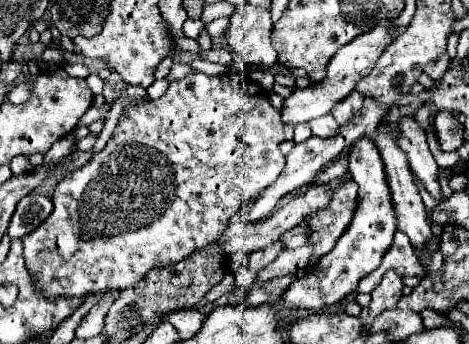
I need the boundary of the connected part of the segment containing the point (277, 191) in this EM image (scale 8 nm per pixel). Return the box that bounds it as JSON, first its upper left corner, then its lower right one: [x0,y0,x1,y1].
[239,136,349,224]

